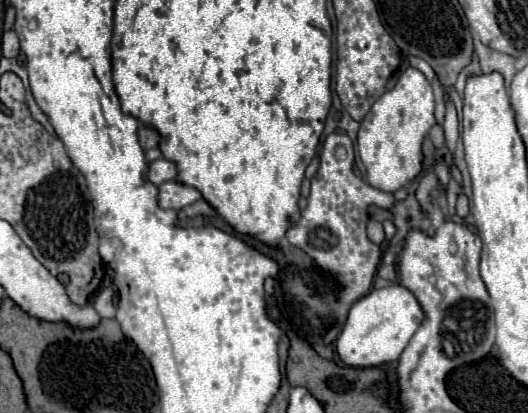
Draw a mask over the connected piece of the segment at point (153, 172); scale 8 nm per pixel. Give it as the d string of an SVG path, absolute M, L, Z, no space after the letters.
M157 159L149 165L149 181L153 181L155 185L161 185L175 177L177 177L177 167L169 159Z

